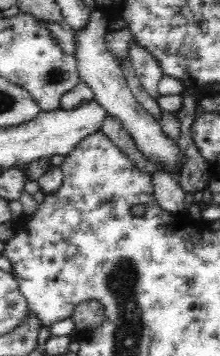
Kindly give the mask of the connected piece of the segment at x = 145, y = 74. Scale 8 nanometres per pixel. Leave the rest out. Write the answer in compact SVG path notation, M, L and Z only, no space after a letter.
M134 39L129 41L127 55L129 55L135 75L141 82L143 89L153 99L157 100L160 97L157 93L157 83L159 83L159 79L164 75L159 62L145 46L139 45Z

